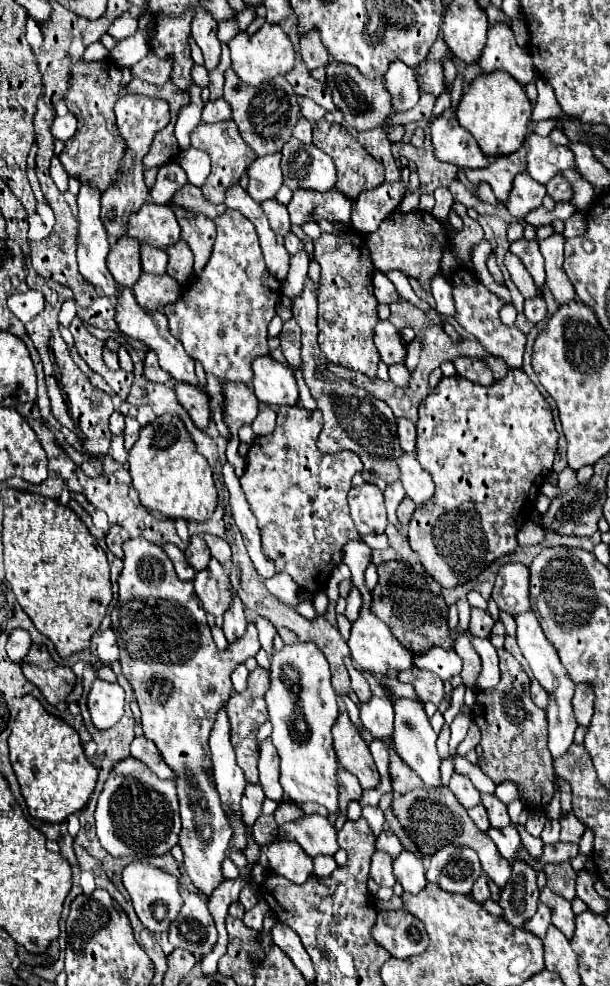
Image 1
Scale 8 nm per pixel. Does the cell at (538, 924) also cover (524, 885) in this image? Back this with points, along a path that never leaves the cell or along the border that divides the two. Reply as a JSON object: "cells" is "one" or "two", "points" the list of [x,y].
{"cells":"two","points":[[523,927],[524,922],[527,922],[537,912],[537,905],[539,904],[539,901]]}

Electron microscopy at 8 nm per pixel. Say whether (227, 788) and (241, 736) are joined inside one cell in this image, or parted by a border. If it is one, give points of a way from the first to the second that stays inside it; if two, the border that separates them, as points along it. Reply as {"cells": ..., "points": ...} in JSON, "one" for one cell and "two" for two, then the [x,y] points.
{"cells":"two","points":[[226,705],[231,726],[232,746],[236,751],[238,766],[244,771],[247,783]]}

